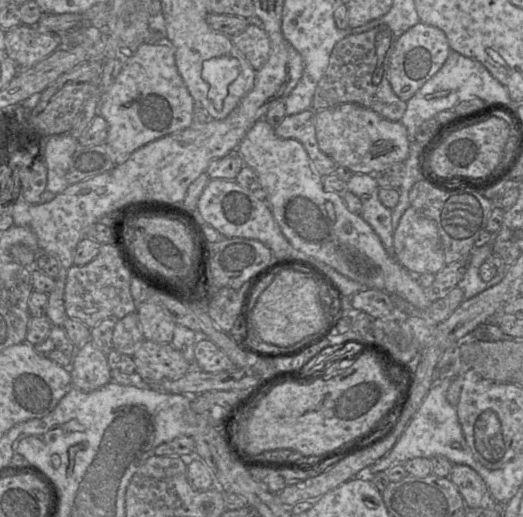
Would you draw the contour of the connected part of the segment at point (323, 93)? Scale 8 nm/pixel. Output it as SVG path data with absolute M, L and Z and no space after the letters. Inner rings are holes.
M382 24L367 32L351 35L339 41L334 46L327 69L317 84L311 109L319 111L343 103L356 103L389 121L401 122L406 110L406 102L393 92L388 81L389 61L396 40L392 30ZM384 53L382 80L378 85L373 85L371 78L377 65L377 59Z

